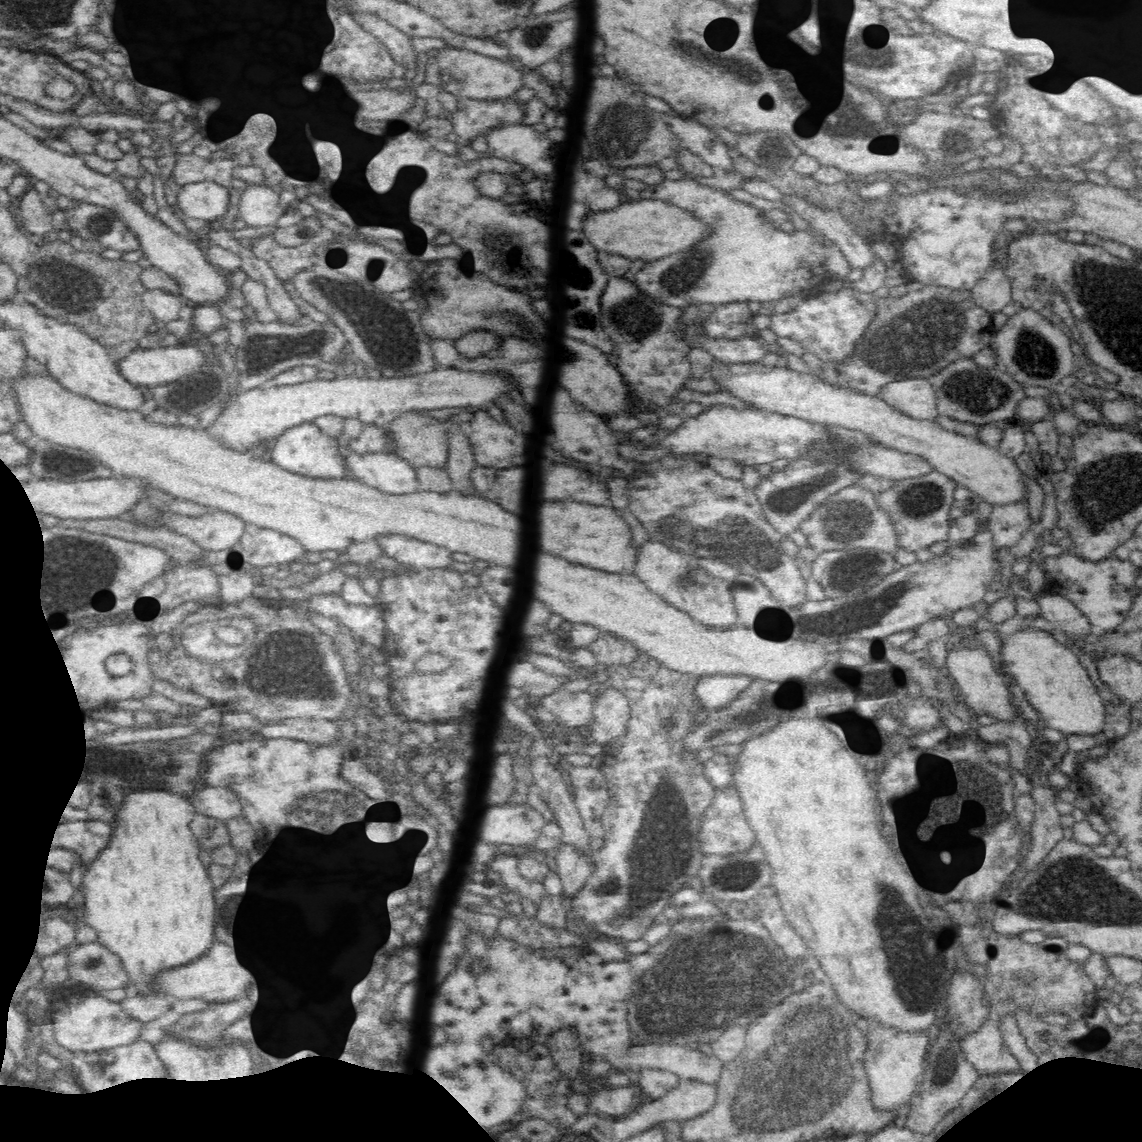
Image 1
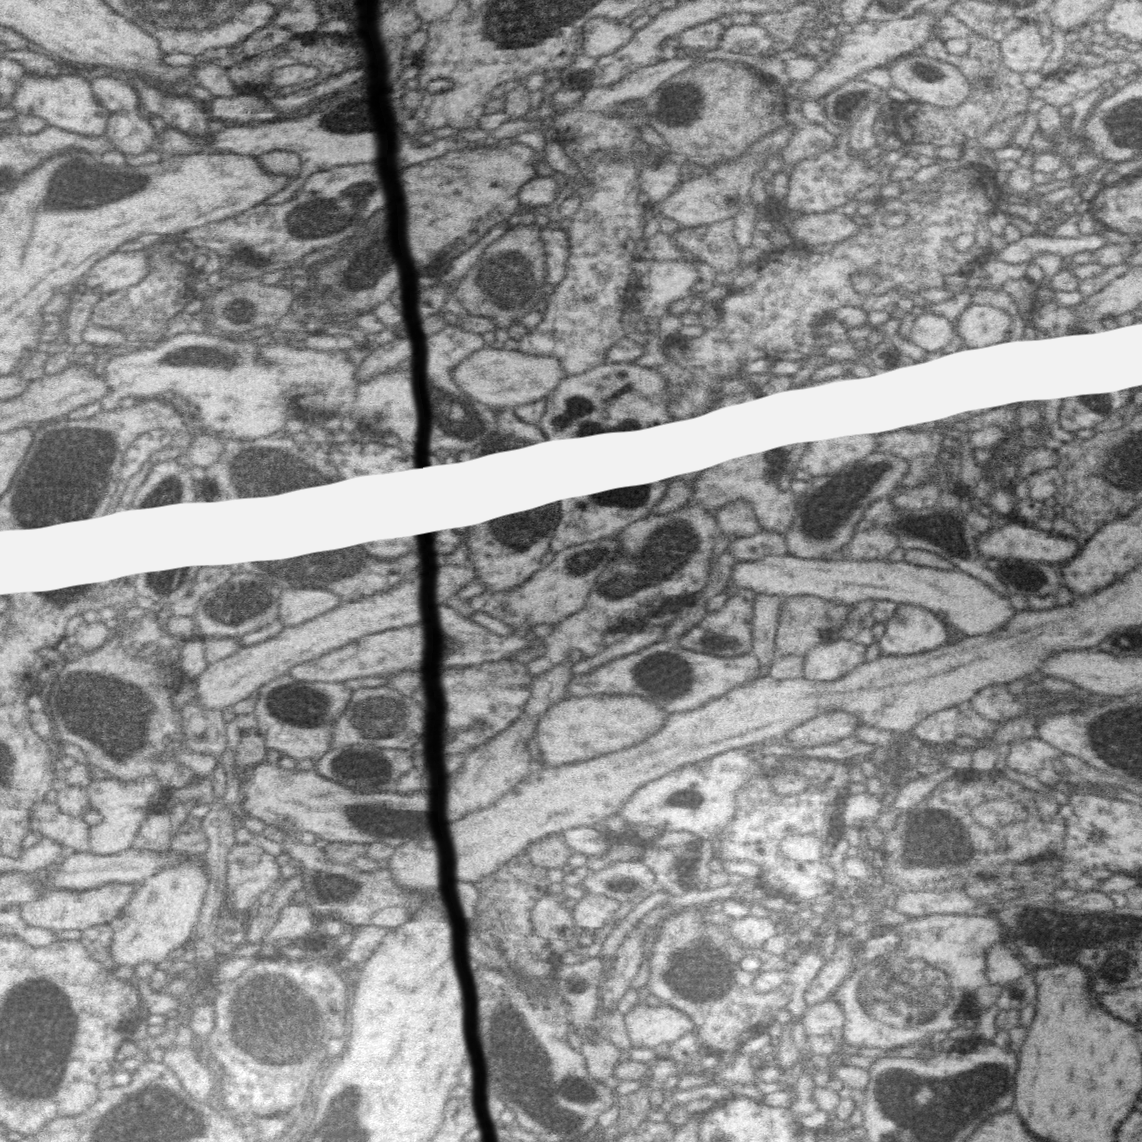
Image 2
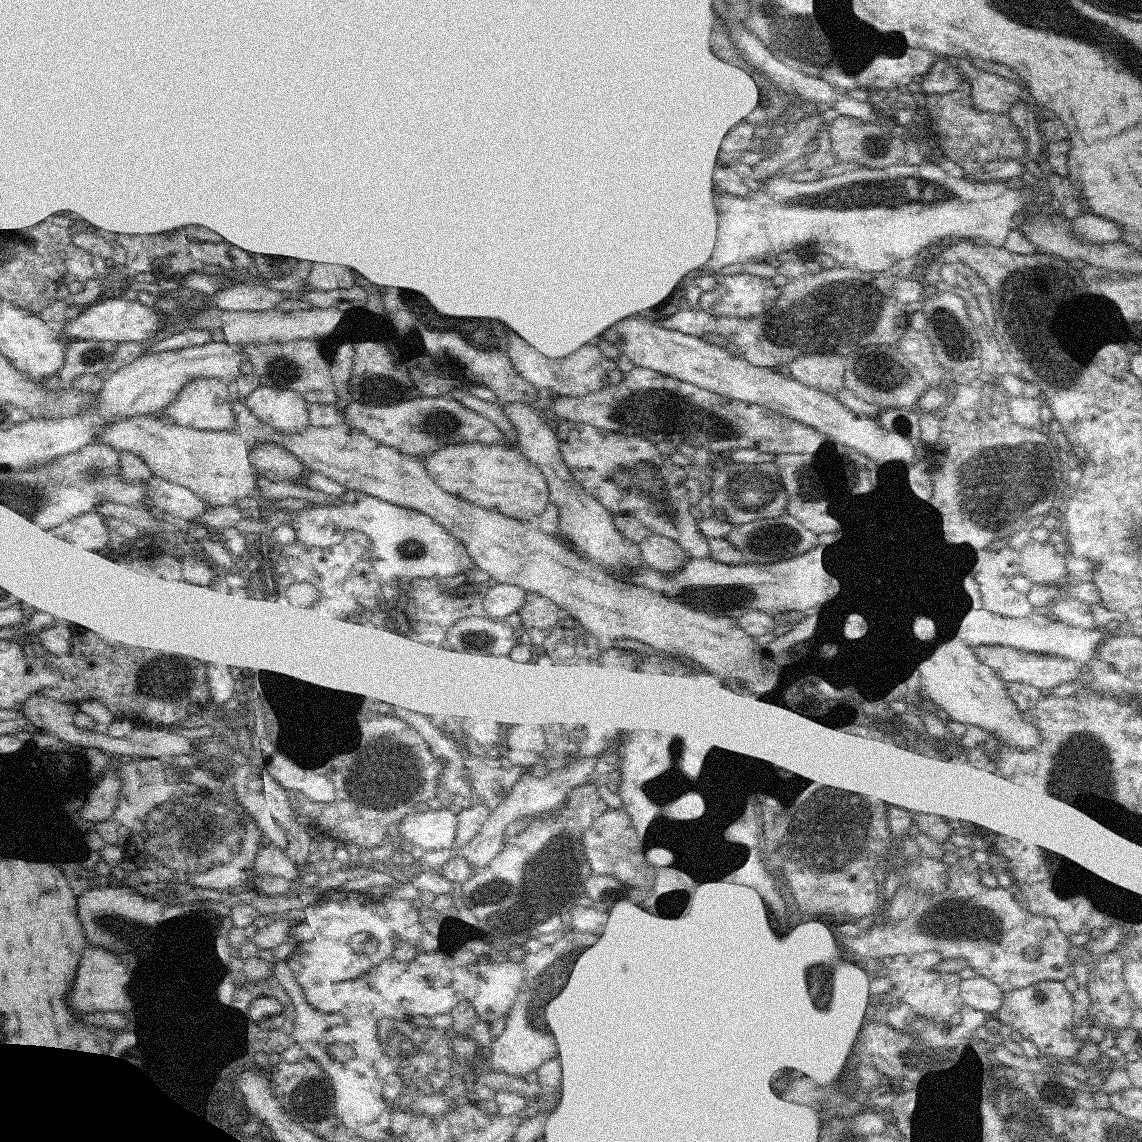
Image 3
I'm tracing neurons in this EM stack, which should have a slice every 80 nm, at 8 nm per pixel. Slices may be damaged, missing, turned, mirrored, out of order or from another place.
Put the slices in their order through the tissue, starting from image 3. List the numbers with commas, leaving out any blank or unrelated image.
3, 2, 1

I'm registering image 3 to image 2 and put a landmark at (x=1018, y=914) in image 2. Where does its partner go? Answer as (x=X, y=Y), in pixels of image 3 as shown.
(x=81, y=758)

